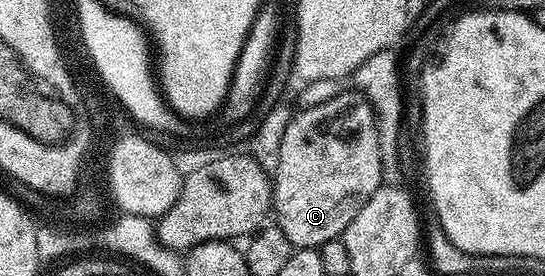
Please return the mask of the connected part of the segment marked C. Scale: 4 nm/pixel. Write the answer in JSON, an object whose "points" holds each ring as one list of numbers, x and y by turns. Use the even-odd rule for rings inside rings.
{"points":[[340,91,332,99,311,109,295,112,280,142,279,166,272,174,272,213,278,228,284,231,291,246,318,249,325,241,341,238,352,223,356,211,381,189,380,143,374,106,357,91]]}

